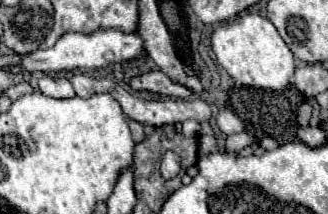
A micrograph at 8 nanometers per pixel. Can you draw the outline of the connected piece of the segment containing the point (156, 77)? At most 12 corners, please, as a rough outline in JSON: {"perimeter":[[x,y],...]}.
{"perimeter":[[163,72],[143,74],[129,84],[133,90],[189,98],[189,88],[173,84]]}

